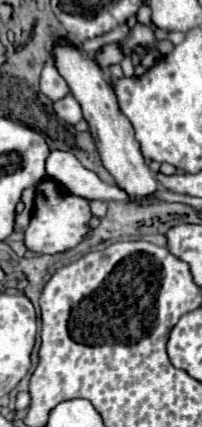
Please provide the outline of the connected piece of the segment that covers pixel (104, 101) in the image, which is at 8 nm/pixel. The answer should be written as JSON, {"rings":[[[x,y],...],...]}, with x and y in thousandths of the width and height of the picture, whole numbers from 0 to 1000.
{"rings":[[[272,110],[272,148],[302,180],[332,190],[361,227],[401,246],[411,279],[441,288],[441,307],[460,316],[500,377],[520,396],[569,415],[579,438],[599,438],[639,457],[639,471],[748,471],[757,452],[777,447],[777,419],[708,377],[649,288],[589,260],[550,180],[381,110]]]}

